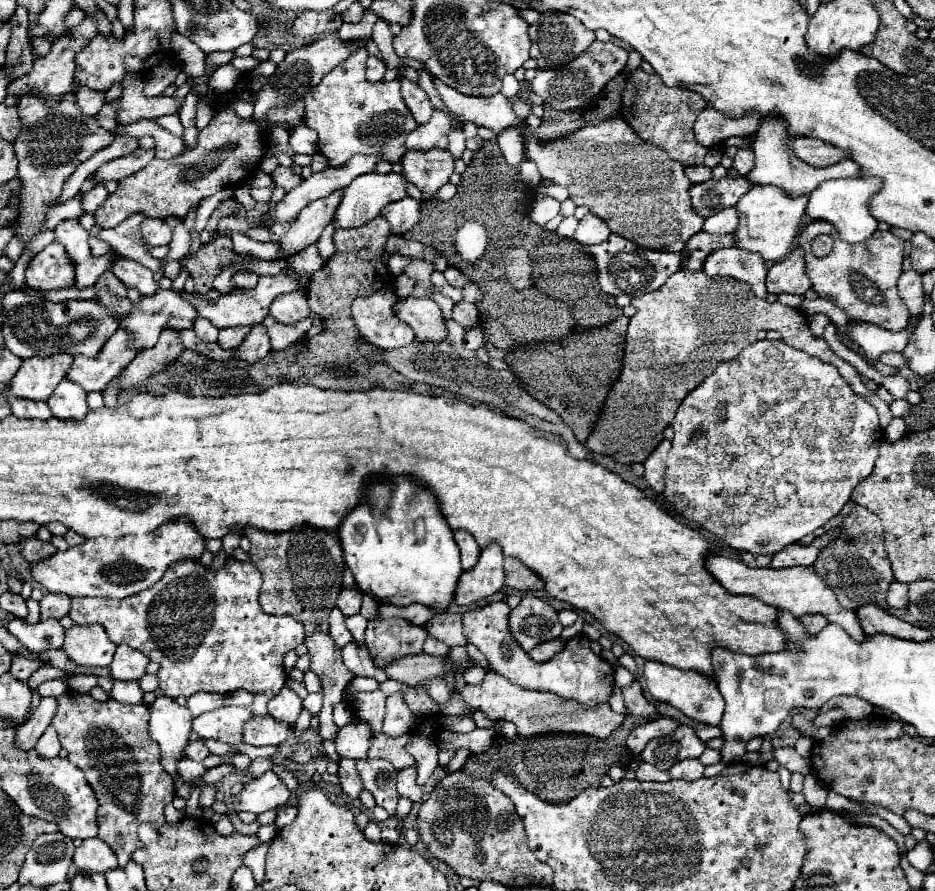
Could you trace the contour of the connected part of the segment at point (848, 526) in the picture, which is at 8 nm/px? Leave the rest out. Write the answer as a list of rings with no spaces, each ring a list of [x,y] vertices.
[[[855,504],[839,528],[841,534],[821,550],[813,564],[817,576],[835,592],[839,604],[847,610],[857,610],[863,604],[883,604],[887,588],[893,580],[893,570],[889,558],[885,556],[883,526],[879,516]]]

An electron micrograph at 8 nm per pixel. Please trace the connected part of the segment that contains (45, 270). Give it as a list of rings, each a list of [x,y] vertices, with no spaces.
[[[51,242],[27,266],[27,286],[35,290],[59,290],[75,284],[75,264],[61,242]]]

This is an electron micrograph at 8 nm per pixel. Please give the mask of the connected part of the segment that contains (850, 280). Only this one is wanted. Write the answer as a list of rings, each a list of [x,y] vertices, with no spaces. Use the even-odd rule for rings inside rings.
[[[815,220],[801,230],[799,246],[805,250],[805,266],[813,290],[821,298],[827,298],[843,308],[849,322],[869,322],[891,332],[899,332],[909,324],[907,308],[903,306],[897,292],[897,280],[903,272],[901,264],[905,248],[905,242],[901,238],[893,236],[891,232],[877,230],[861,244],[847,244],[837,236],[835,228],[829,222]],[[819,234],[829,234],[835,240],[831,254],[825,258],[817,258],[811,254],[811,240]]]

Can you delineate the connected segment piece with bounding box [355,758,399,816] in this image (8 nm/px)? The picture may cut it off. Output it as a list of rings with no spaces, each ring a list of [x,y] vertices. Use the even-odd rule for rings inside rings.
[[[357,760],[357,774],[365,784],[365,790],[369,790],[375,800],[377,806],[385,808],[389,812],[389,816],[395,816],[395,808],[397,808],[397,800],[399,794],[395,794],[395,774],[397,770],[393,768],[391,762],[387,760]]]

